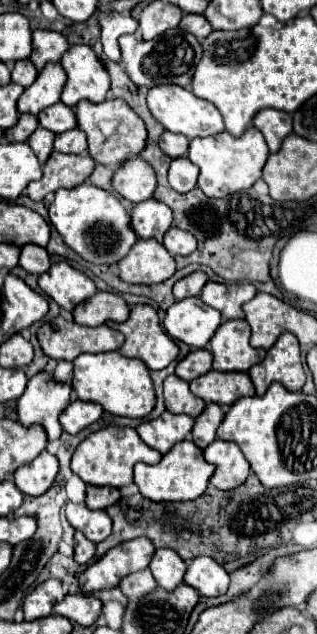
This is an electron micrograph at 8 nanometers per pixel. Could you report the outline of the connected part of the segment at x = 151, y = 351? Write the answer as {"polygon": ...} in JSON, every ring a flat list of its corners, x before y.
{"polygon":[[133,306,123,324,109,322,109,326,125,336,125,344,119,352,125,358,137,358,145,362,149,370,163,370,179,354,175,340,165,334,157,310,151,306]]}

